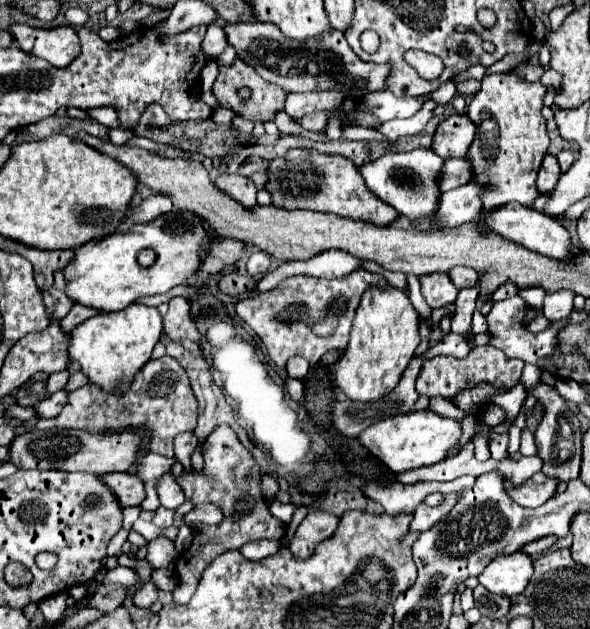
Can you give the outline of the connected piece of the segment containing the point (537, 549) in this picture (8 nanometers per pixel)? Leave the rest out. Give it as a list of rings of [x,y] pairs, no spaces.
[[[543,537],[543,539],[537,539],[535,543],[527,543],[527,547],[523,547],[521,551],[535,557],[535,555],[541,555],[545,549],[549,549],[555,541],[557,541],[557,537]]]

